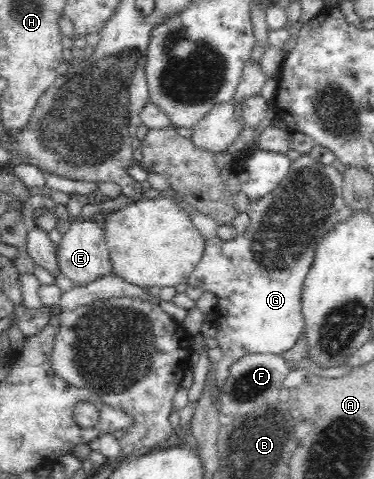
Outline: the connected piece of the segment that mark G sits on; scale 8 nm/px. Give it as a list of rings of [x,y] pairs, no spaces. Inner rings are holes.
[[[301,153],[296,161],[290,163],[289,173],[284,181],[281,181],[271,193],[267,193],[259,199],[250,201],[247,208],[247,213],[250,217],[250,225],[246,231],[243,233],[237,233],[235,239],[230,241],[222,241],[218,237],[214,239],[207,239],[206,247],[201,258],[201,261],[195,266],[193,273],[186,279],[185,283],[187,285],[192,285],[193,287],[198,287],[202,291],[209,291],[214,293],[217,297],[217,322],[218,330],[215,337],[215,343],[221,348],[224,353],[221,361],[218,361],[216,365],[212,367],[212,373],[214,374],[214,381],[216,383],[216,389],[224,385],[225,379],[227,378],[229,365],[235,363],[237,359],[245,357],[247,353],[275,353],[280,354],[287,349],[291,349],[295,345],[295,341],[299,339],[299,335],[303,332],[305,320],[302,312],[302,299],[301,290],[309,273],[309,268],[314,260],[314,255],[317,250],[318,244],[321,240],[325,238],[325,235],[332,229],[333,225],[337,223],[337,211],[345,205],[344,195],[343,195],[343,175],[340,173],[333,165],[322,165],[321,163],[315,161],[310,156],[310,153]]]

